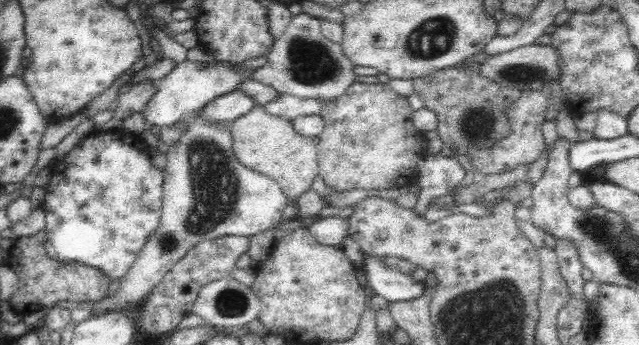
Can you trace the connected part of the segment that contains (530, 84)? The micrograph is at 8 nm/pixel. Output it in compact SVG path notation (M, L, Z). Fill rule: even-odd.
M535 43L498 56L491 55L482 65L481 71L485 77L489 77L506 88L517 88L522 92L529 90L544 92L546 87L560 83L562 57L557 48Z

